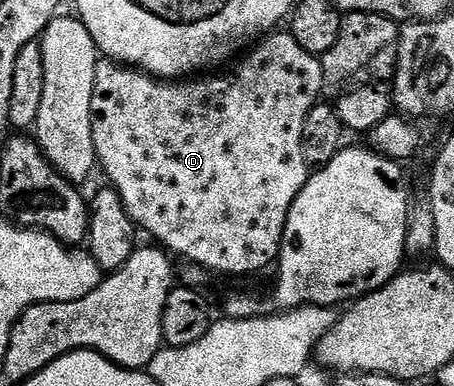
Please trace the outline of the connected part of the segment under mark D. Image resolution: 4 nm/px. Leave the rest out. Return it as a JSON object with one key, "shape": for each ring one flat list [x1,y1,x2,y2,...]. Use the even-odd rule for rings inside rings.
{"shape":[[268,34,262,41,256,42,242,56,244,59,240,67,235,67,228,75,219,75,216,79,191,77,186,81,160,81,146,71,116,63,114,59,106,57,100,58,97,65,97,73,93,81,91,120,95,158,101,171,103,167,104,173,107,174,106,182,114,187,121,197,136,228,143,230,144,227,156,239,152,240,166,248,172,256,180,255,181,258,187,259,183,261,188,264,202,267,211,273,220,271,223,275,251,275,254,271,265,270,270,263,272,266,279,257,289,209,297,193,301,193,309,178,309,168,303,156,305,117,309,117,309,109,313,109,323,95,323,65,316,56,301,49,301,45,297,45,297,41,291,34,279,34]]}

